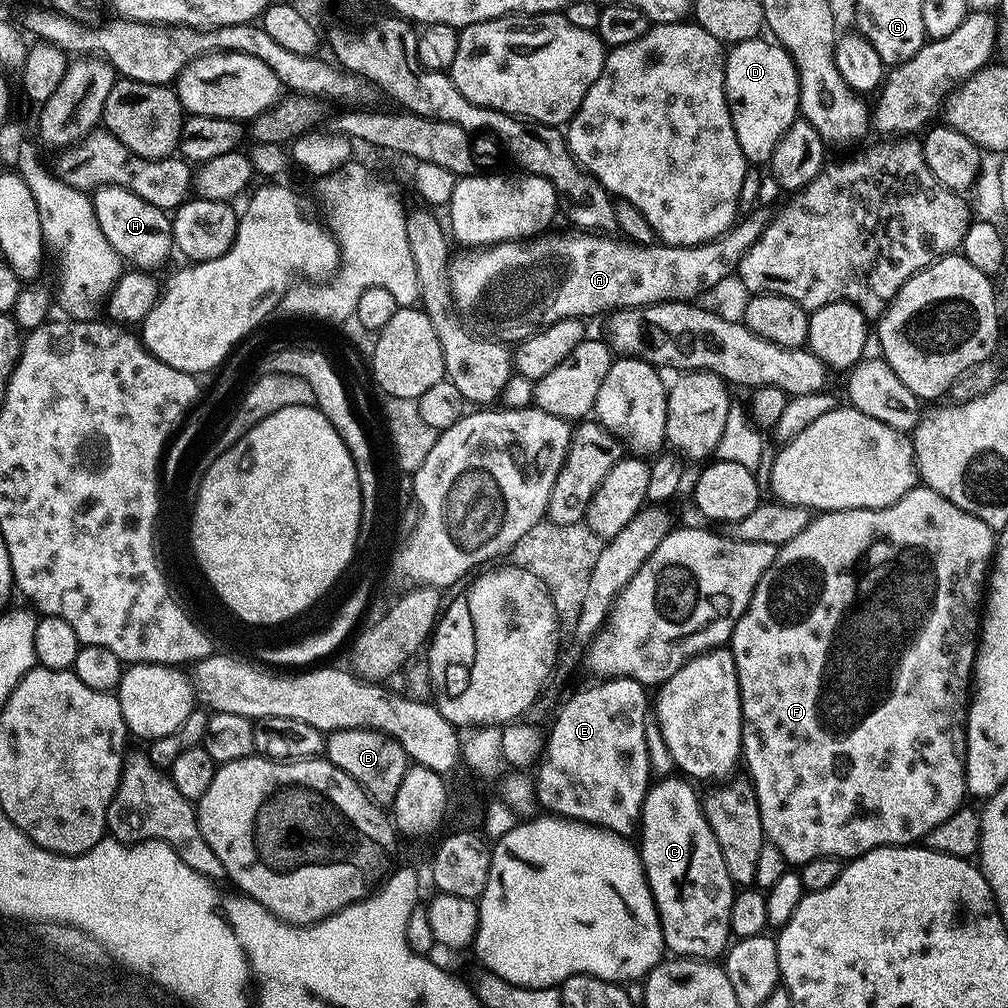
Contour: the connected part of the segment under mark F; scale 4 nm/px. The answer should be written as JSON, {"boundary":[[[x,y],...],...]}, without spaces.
{"boundary":[[[917,486],[911,488],[898,502],[885,508],[851,508],[841,512],[821,512],[808,524],[798,538],[790,538],[790,542],[779,545],[774,562],[762,574],[754,594],[750,598],[747,610],[734,626],[730,647],[732,657],[736,663],[736,677],[740,687],[740,719],[742,721],[742,760],[748,763],[747,775],[750,777],[752,789],[756,791],[758,810],[762,814],[762,826],[767,843],[778,846],[782,854],[788,859],[789,865],[799,866],[810,862],[814,858],[823,856],[839,856],[841,858],[855,858],[866,854],[875,848],[889,846],[912,846],[923,841],[938,826],[938,822],[946,822],[950,814],[954,814],[965,803],[966,789],[966,754],[968,753],[968,706],[970,703],[970,689],[974,684],[974,665],[976,649],[978,647],[978,633],[982,623],[982,593],[986,588],[986,581],[990,575],[990,565],[994,560],[994,529],[986,526],[982,518],[974,518],[974,514],[966,514],[954,502],[942,498],[930,487]]]}

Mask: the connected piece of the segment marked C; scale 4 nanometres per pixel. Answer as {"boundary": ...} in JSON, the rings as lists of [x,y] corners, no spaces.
{"boundary":[[[665,775],[663,778],[660,778],[665,778],[665,780],[660,780],[657,782],[657,784],[655,781],[655,783],[653,783],[651,787],[649,787],[648,793],[644,796],[642,823],[638,829],[638,841],[640,840],[640,844],[638,843],[638,851],[640,853],[640,860],[644,863],[644,876],[648,880],[648,885],[650,886],[650,890],[652,891],[652,897],[654,898],[654,902],[656,903],[656,913],[658,913],[658,915],[660,916],[660,925],[662,926],[662,934],[664,935],[665,949],[667,949],[669,953],[675,954],[677,957],[680,958],[691,958],[694,960],[706,960],[712,962],[715,961],[717,958],[723,957],[725,955],[726,949],[729,947],[730,944],[730,937],[732,936],[732,927],[730,926],[730,906],[732,905],[732,898],[734,895],[734,885],[732,879],[730,878],[730,874],[726,874],[726,862],[722,862],[722,850],[718,850],[718,838],[714,838],[714,830],[710,830],[710,826],[708,825],[708,823],[706,822],[706,818],[704,817],[701,797],[699,795],[696,797],[695,790],[691,788],[691,786],[693,787],[693,785],[689,783],[687,779],[681,778],[679,775],[676,775],[677,777],[667,776],[668,775]]]}

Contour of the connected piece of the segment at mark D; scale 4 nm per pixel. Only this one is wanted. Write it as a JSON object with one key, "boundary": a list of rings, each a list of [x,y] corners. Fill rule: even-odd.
{"boundary":[[[757,38],[741,44],[731,45],[727,49],[724,62],[724,89],[728,99],[728,109],[732,115],[734,134],[738,134],[738,142],[742,146],[742,154],[749,165],[760,166],[771,161],[774,146],[786,134],[788,127],[798,119],[800,111],[799,78],[796,66],[787,49],[771,39]]]}

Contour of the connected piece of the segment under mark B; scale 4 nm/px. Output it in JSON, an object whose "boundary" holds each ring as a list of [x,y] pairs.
{"boundary":[[[343,728],[327,733],[324,752],[331,764],[350,774],[350,778],[354,778],[354,782],[362,786],[366,795],[381,806],[392,805],[398,794],[398,786],[402,786],[402,778],[410,767],[406,750],[397,740],[370,728]]]}

